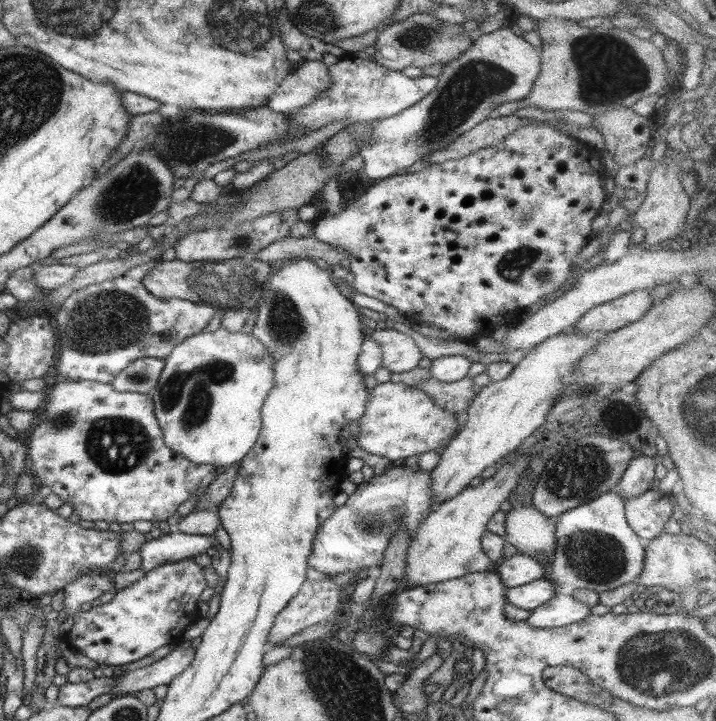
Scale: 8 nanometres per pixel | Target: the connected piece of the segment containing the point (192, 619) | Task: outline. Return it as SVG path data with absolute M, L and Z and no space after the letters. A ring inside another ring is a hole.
M193 559L179 560L176 563L165 563L134 582L131 586L117 592L107 604L94 606L88 612L80 612L73 618L74 624L63 640L67 653L75 648L76 652L94 660L100 665L122 666L135 660L146 658L163 646L176 644L183 639L188 626L200 620L198 599L207 588L202 568Z

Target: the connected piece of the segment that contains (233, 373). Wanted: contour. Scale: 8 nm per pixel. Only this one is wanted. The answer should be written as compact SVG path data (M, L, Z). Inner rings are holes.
M221 327L218 332L202 331L189 336L174 348L164 364L162 375L150 396L165 445L194 464L228 468L240 462L258 440L260 411L273 383L273 358L262 350L262 345L253 334L232 333Z

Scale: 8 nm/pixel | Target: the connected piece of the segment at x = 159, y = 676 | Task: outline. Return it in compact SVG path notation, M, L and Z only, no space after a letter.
M176 647L172 652L170 652L170 654L168 654L168 656L152 663L151 665L147 665L141 669L136 669L135 671L130 671L129 673L122 673L120 676L115 678L115 684L111 686L109 692L116 692L116 696L118 696L119 690L120 695L130 695L136 694L138 691L152 689L155 686L162 686L162 684L168 685L183 670L186 670L186 667L188 667L189 664L192 664L192 661L196 657L196 650L196 648L192 647L186 649Z

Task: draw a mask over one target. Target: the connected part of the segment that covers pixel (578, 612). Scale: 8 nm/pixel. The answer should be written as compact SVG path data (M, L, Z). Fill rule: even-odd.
M556 592L548 602L530 612L530 617L526 622L536 628L558 628L586 619L591 615L591 610L592 608L584 606L582 602L574 600L572 596L564 596L564 594Z

